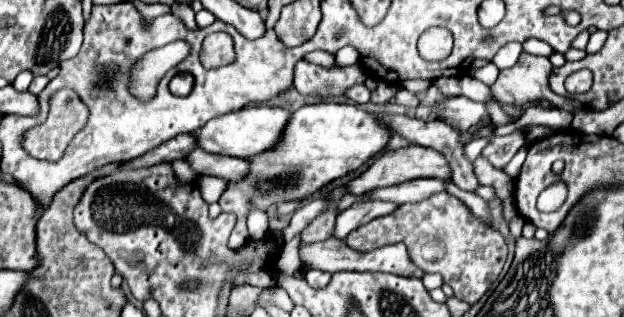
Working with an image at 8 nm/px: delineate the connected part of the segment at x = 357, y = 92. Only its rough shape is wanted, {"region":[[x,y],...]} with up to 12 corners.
{"region":[[364,84],[346,90],[354,104],[366,104],[370,90]]}

